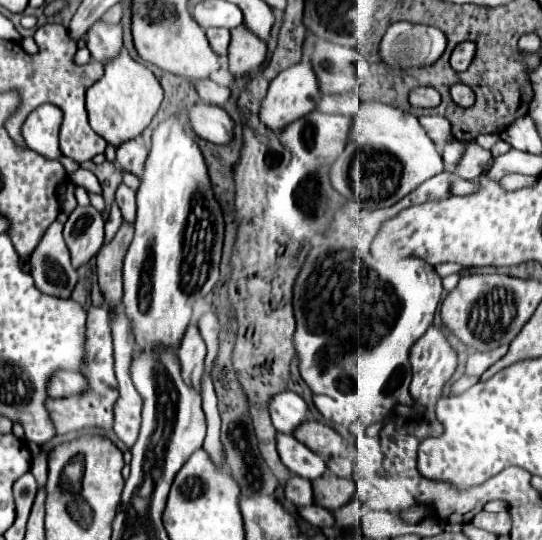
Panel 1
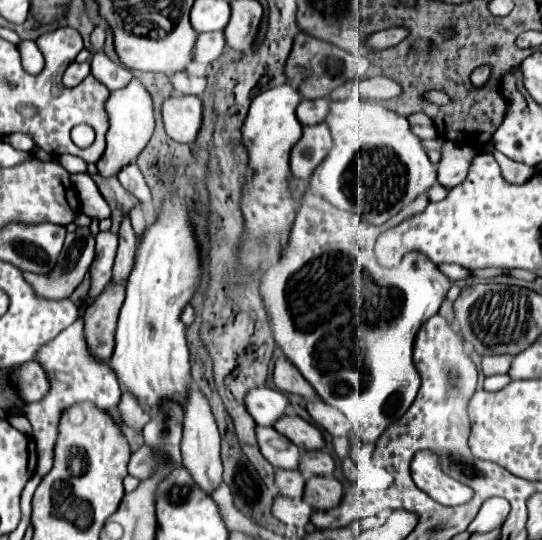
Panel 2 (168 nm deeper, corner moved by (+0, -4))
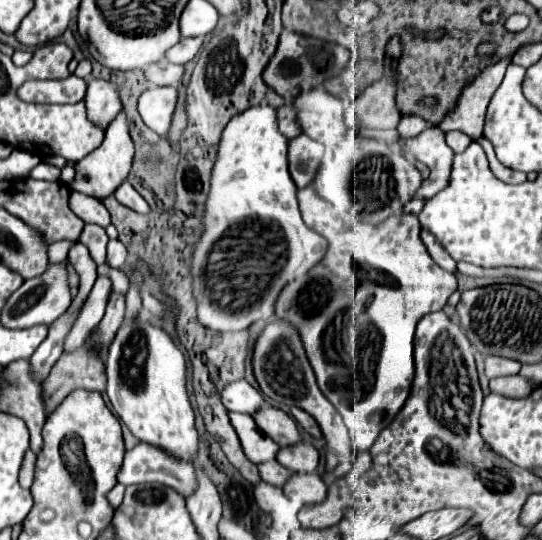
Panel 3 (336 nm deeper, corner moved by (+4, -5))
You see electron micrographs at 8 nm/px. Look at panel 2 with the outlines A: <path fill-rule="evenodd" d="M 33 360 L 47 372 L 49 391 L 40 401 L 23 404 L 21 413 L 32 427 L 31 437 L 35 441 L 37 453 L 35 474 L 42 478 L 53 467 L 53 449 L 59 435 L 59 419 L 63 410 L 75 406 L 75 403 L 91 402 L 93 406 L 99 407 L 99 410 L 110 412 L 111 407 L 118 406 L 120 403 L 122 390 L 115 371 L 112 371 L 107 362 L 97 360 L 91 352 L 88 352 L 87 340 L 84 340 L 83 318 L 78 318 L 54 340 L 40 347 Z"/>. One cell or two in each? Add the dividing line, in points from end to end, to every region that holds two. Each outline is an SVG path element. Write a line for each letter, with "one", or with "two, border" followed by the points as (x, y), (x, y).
A: one

